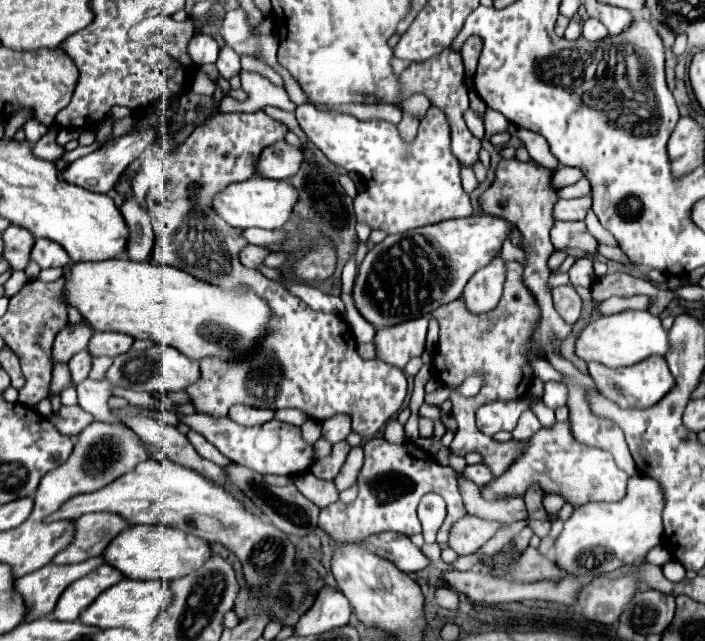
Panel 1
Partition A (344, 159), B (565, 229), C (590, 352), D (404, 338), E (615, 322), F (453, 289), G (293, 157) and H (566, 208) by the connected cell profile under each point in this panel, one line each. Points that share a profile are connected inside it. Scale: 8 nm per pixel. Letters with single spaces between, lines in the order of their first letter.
A
B
C E
D
F
G
H

